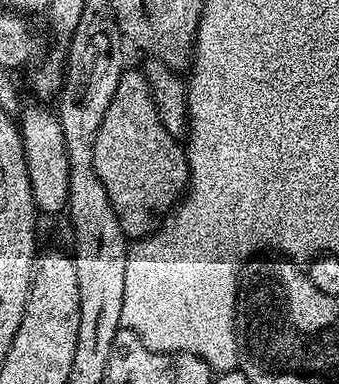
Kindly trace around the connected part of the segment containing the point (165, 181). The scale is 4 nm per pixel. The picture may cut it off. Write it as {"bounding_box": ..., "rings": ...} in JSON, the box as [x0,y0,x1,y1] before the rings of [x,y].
{"bounding_box":[93,68,189,239],"rings":[[[126,68],[119,79],[119,87],[115,87],[115,95],[111,95],[111,107],[107,107],[107,115],[103,115],[103,123],[99,123],[99,131],[95,135],[95,147],[93,148],[93,166],[95,167],[95,175],[99,175],[99,183],[103,183],[103,188],[107,190],[107,199],[111,199],[111,207],[115,207],[115,215],[119,215],[119,227],[123,227],[126,238],[140,239],[146,236],[147,231],[152,231],[162,224],[163,218],[176,206],[181,200],[182,190],[189,183],[189,160],[185,158],[185,151],[182,142],[178,138],[173,137],[167,131],[167,127],[163,127],[163,123],[159,123],[159,111],[155,111],[155,103],[151,99],[151,91],[149,84],[145,78],[144,72],[140,68]]]}

